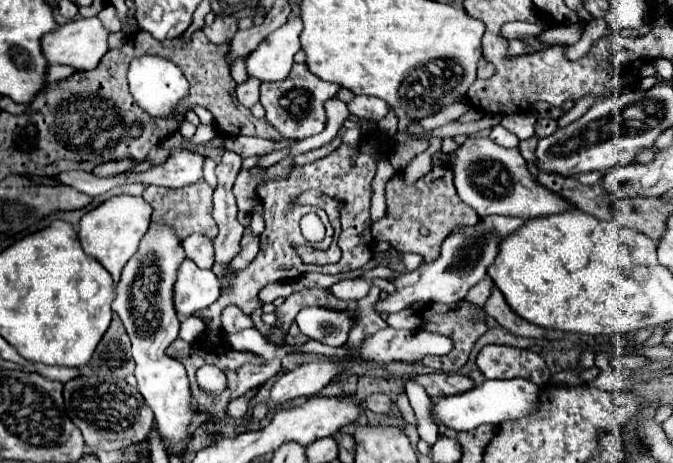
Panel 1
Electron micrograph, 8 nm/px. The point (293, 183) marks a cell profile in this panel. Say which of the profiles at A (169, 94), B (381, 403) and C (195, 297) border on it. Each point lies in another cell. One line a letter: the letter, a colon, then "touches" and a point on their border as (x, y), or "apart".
A: apart
B: apart
C: touches (213, 302)

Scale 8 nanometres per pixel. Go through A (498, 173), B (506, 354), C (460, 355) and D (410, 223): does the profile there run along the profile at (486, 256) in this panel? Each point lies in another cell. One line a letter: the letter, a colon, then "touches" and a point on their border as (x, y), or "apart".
A: touches (503, 215)
B: apart
C: touches (445, 304)
D: touches (448, 236)

